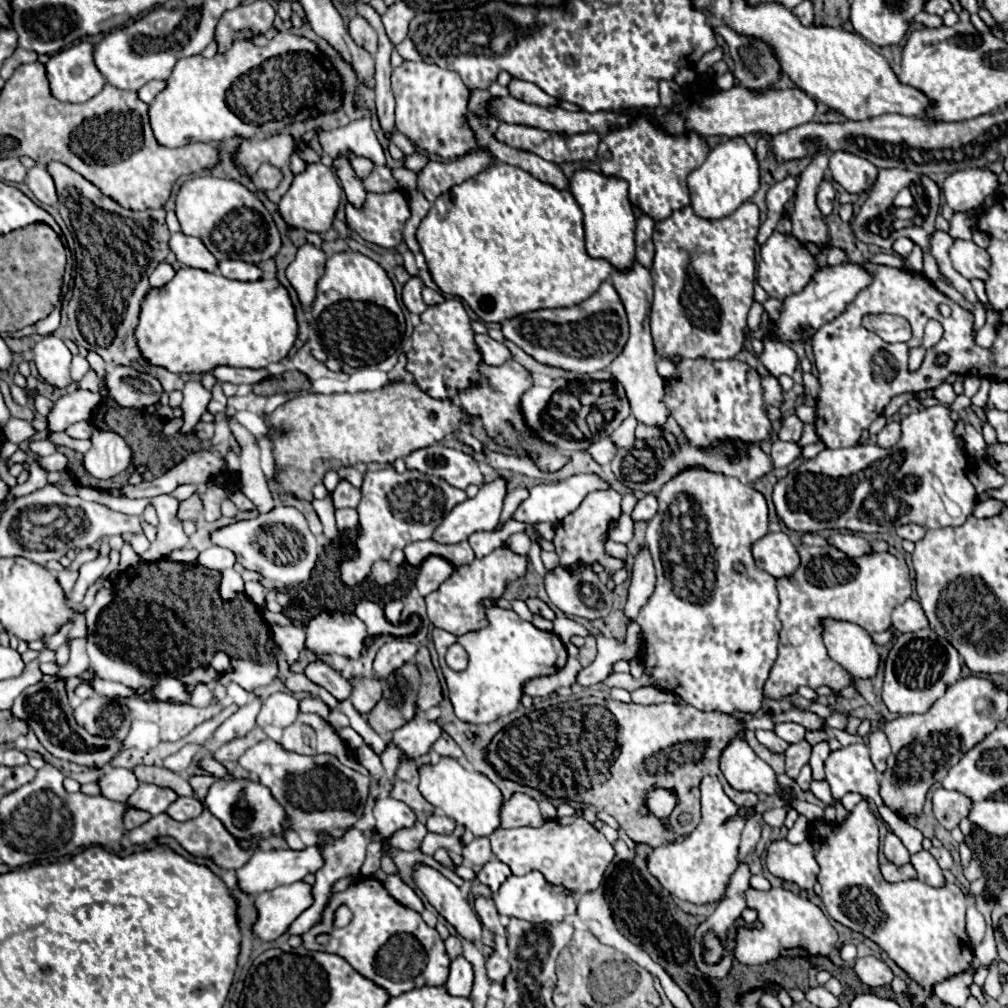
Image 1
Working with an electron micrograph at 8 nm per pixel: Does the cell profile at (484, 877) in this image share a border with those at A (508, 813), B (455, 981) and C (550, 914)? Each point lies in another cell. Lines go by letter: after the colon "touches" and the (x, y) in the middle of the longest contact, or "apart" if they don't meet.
A: apart
B: apart
C: touches (502, 883)

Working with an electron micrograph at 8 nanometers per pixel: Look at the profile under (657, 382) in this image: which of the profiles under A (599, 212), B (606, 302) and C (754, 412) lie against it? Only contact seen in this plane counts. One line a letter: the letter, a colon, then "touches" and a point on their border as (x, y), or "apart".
A: touches (626, 268)
B: touches (627, 321)
C: touches (664, 396)

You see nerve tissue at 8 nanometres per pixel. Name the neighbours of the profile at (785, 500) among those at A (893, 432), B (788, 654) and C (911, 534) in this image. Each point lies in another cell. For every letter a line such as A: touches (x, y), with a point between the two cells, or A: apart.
A: touches (894, 444)
B: touches (811, 532)
C: touches (910, 523)

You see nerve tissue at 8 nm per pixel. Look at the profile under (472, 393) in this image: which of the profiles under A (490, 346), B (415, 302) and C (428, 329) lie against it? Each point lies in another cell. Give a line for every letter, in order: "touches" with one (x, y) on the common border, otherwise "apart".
A: touches (495, 365)
B: apart
C: touches (472, 380)

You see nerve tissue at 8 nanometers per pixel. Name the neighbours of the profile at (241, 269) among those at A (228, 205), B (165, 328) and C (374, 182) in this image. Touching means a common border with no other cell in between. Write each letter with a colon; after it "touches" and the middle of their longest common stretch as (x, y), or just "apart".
A: touches (238, 259)
B: touches (237, 279)
C: apart

